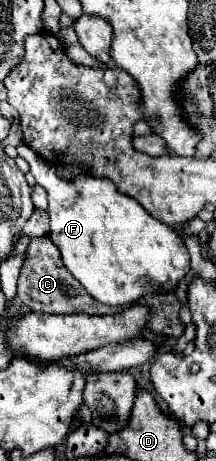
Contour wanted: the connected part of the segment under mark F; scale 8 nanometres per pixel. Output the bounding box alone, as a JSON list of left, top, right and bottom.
[18,145,190,305]

